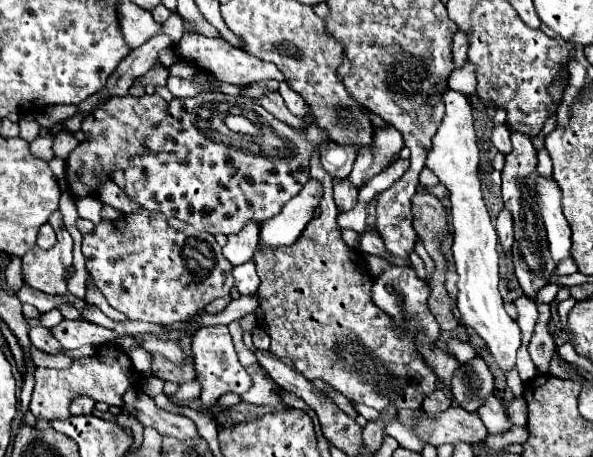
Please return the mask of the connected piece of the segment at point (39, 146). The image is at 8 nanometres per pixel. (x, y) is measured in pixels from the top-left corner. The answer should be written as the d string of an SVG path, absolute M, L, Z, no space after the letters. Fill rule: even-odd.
M57 123L49 129L47 135L43 137L37 137L35 141L31 141L31 153L39 159L45 159L45 161L51 161L53 159L53 137L63 129L63 123Z

